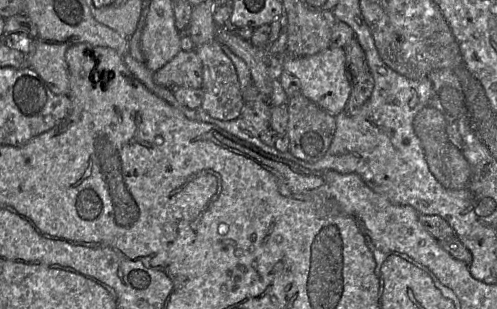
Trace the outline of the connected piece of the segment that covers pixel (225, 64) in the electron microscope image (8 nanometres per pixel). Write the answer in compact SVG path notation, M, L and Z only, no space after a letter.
M214 39L195 49L203 65L201 108L212 118L231 121L241 116L244 100L234 64Z

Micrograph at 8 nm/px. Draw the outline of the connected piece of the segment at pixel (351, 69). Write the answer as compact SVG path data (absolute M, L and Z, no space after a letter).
M354 37L345 46L346 71L351 84L351 93L344 111L351 115L369 99L374 80L369 70L365 52Z

